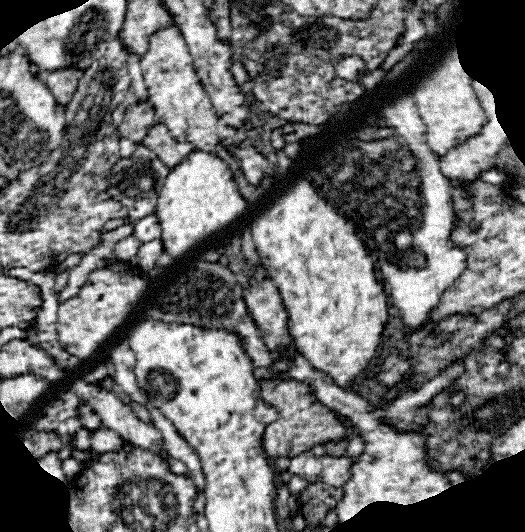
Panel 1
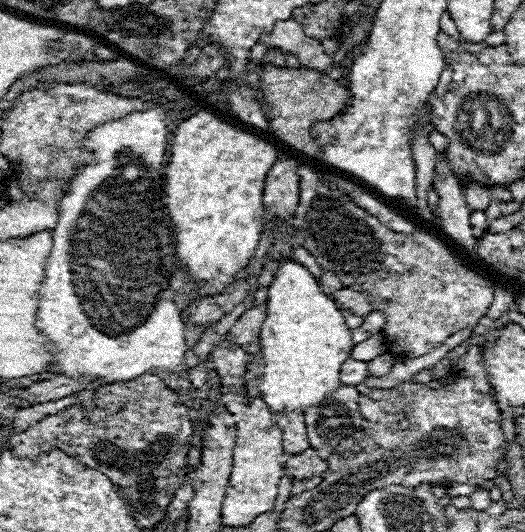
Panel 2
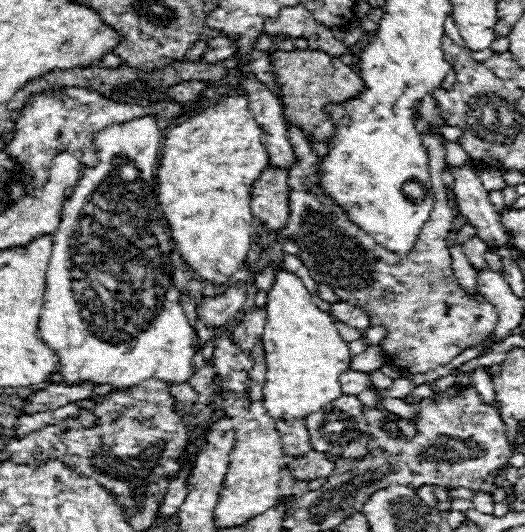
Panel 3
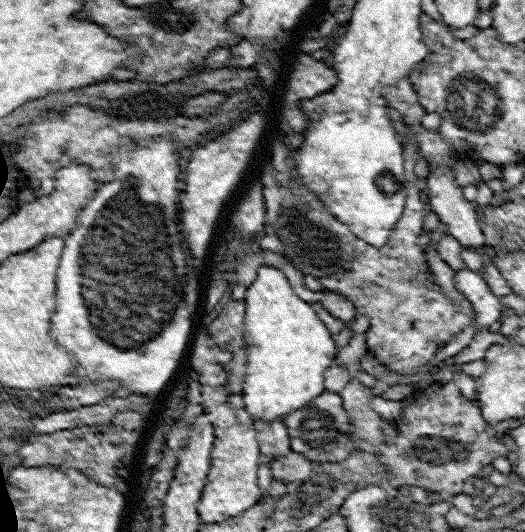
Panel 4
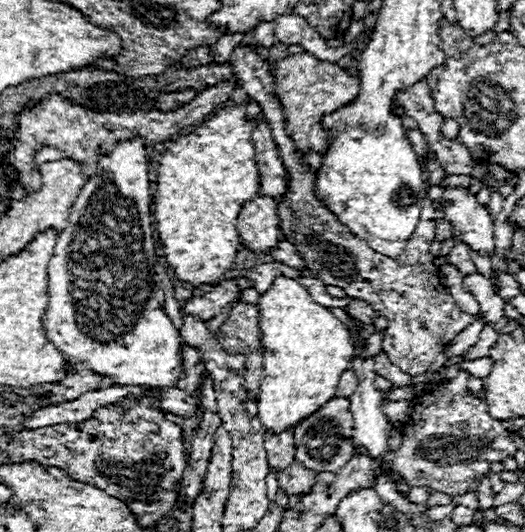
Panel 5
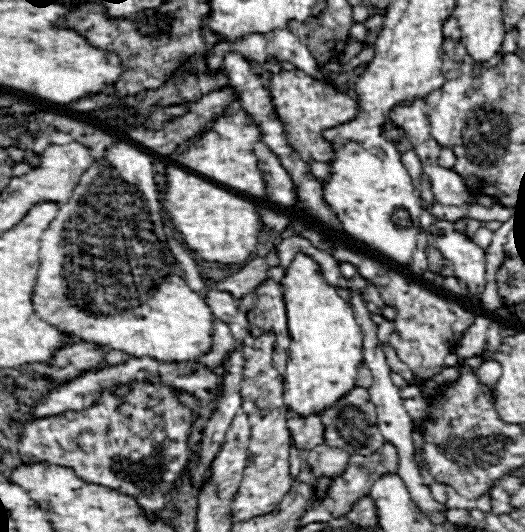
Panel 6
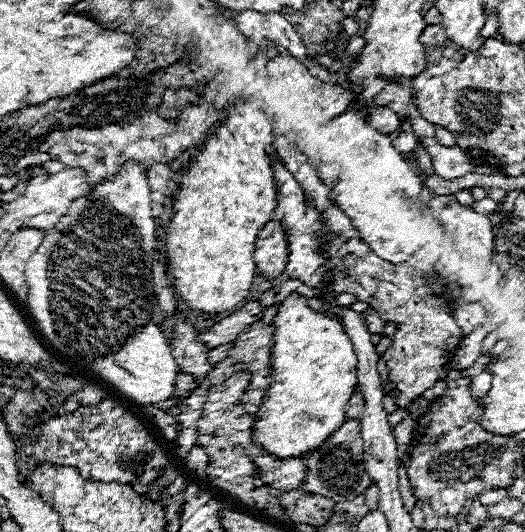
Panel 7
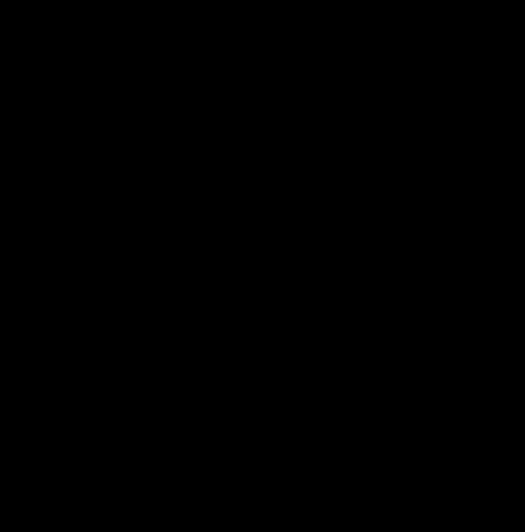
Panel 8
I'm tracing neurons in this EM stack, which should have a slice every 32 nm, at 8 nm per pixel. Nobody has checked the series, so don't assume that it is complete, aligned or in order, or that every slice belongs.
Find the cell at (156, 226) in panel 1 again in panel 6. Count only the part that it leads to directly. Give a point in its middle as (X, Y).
(365, 376)

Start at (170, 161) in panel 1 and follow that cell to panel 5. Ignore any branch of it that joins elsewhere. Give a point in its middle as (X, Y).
(281, 451)

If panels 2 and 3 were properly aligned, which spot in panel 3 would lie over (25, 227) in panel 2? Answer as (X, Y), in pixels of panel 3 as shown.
(25, 234)

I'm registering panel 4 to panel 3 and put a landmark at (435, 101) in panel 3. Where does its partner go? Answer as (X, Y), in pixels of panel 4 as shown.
(413, 87)

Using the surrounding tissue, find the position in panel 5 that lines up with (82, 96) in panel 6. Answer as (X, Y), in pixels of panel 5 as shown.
(84, 67)

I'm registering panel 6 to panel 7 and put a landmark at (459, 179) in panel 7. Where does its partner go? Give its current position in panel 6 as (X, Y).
(455, 208)

